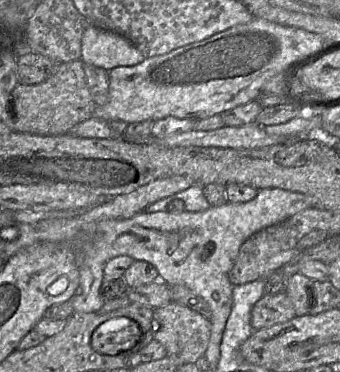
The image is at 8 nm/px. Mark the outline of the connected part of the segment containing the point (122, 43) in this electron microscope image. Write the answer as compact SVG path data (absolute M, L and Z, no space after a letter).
M92 24L83 33L80 58L83 63L109 71L118 66L136 65L144 58L135 45L121 34Z

